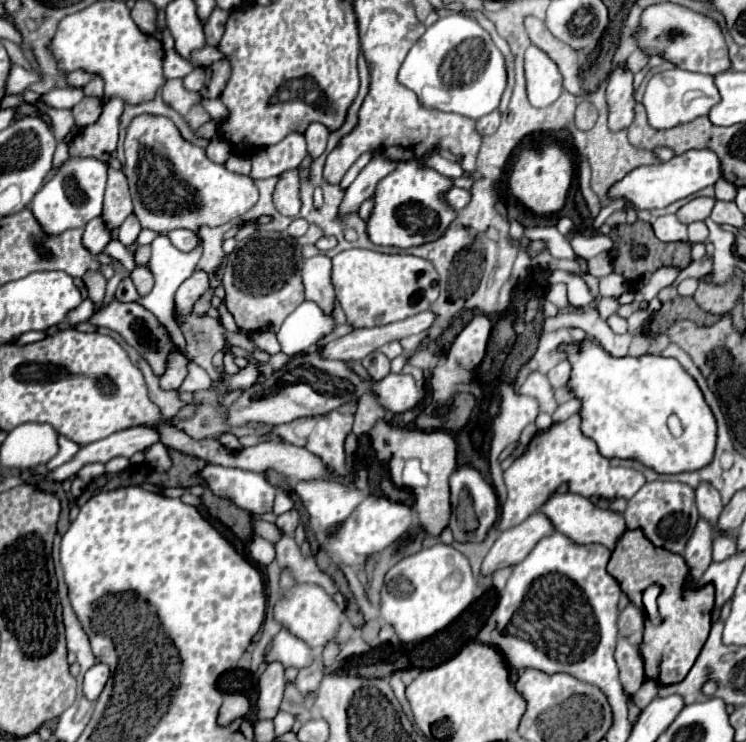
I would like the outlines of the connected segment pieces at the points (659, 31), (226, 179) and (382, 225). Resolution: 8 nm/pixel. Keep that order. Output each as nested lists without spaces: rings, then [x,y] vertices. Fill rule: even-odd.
[[[659,3],[643,11],[641,25],[643,31],[637,33],[635,37],[639,39],[639,45],[649,55],[663,55],[665,59],[673,61],[681,69],[709,73],[709,75],[717,75],[729,69],[727,45],[723,41],[723,33],[719,25],[713,19],[675,3]]]
[[[141,115],[133,119],[125,137],[125,175],[133,197],[135,215],[143,229],[167,233],[171,229],[219,227],[247,213],[259,199],[249,175],[227,171],[225,165],[207,159],[201,147],[187,143],[171,119]]]
[[[399,161],[397,169],[383,177],[373,193],[375,205],[367,219],[367,235],[371,243],[407,249],[441,237],[457,217],[457,211],[445,201],[451,187],[453,181],[439,171],[421,167],[417,161]]]

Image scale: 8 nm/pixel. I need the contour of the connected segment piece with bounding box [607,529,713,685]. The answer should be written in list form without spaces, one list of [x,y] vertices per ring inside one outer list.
[[[627,529],[617,545],[611,551],[611,559],[607,565],[607,571],[617,579],[621,585],[623,593],[635,603],[637,607],[643,607],[643,591],[649,585],[659,585],[661,593],[657,599],[659,607],[659,625],[645,625],[645,635],[641,643],[641,657],[645,663],[645,677],[647,679],[661,679],[661,685],[669,683],[679,683],[683,675],[689,673],[691,665],[695,663],[707,635],[711,629],[711,609],[713,609],[713,585],[705,585],[699,589],[689,589],[687,587],[687,575],[689,569],[683,561],[681,555],[669,553],[667,549],[655,547],[643,533],[641,529]]]

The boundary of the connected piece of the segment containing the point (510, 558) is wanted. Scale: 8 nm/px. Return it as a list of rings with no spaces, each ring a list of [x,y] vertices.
[[[539,511],[529,515],[523,523],[501,531],[501,535],[497,537],[491,551],[487,553],[487,557],[481,563],[481,575],[487,577],[487,575],[495,573],[497,569],[517,565],[531,553],[533,545],[537,545],[537,541],[541,541],[541,537],[547,537],[553,531],[555,529],[553,529],[551,521]]]

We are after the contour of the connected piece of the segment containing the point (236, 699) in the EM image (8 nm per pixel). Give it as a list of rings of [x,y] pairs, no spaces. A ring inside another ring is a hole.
[[[239,693],[227,695],[223,705],[221,705],[221,711],[219,711],[219,723],[229,725],[233,719],[245,717],[249,707],[251,707],[251,703],[249,703],[247,695],[239,695]]]

